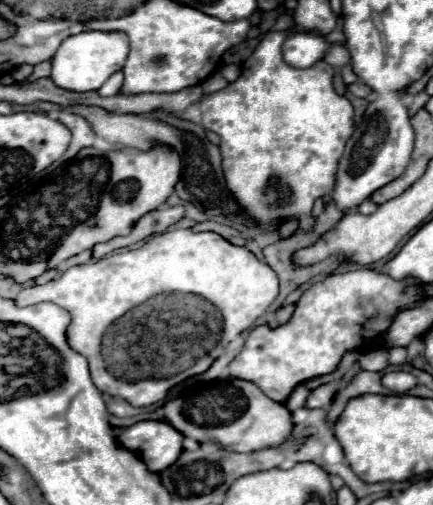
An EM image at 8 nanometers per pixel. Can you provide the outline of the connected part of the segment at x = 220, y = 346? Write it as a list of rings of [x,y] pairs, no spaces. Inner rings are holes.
[[[168,230],[164,234],[152,236],[142,248],[110,254],[94,264],[82,264],[68,268],[58,280],[52,280],[42,286],[24,288],[16,296],[18,306],[30,306],[36,302],[54,302],[72,314],[72,326],[68,326],[68,344],[84,354],[90,364],[92,382],[104,394],[114,398],[124,398],[132,406],[152,406],[164,400],[176,384],[184,382],[190,376],[202,374],[210,364],[224,352],[226,344],[232,342],[238,334],[254,326],[266,308],[278,296],[278,276],[262,260],[258,260],[248,248],[234,246],[216,232],[192,232],[192,230]],[[158,294],[196,294],[212,302],[218,308],[218,318],[224,318],[224,342],[218,342],[206,356],[196,360],[196,364],[182,372],[180,376],[168,380],[142,380],[136,384],[122,382],[108,374],[100,354],[100,344],[106,328],[124,316],[128,310],[140,306],[152,296]]]

